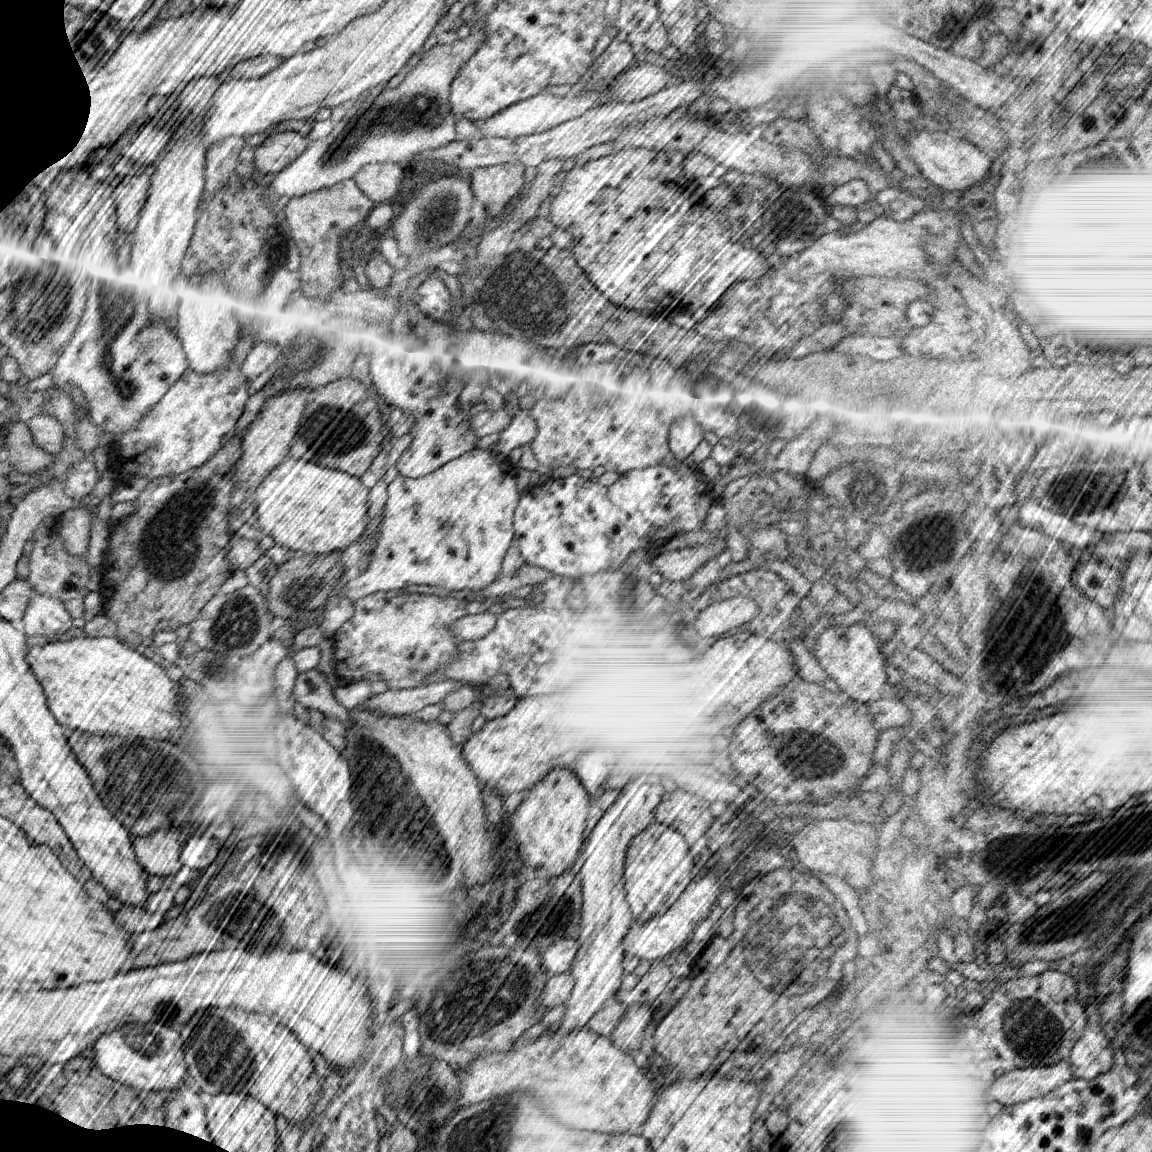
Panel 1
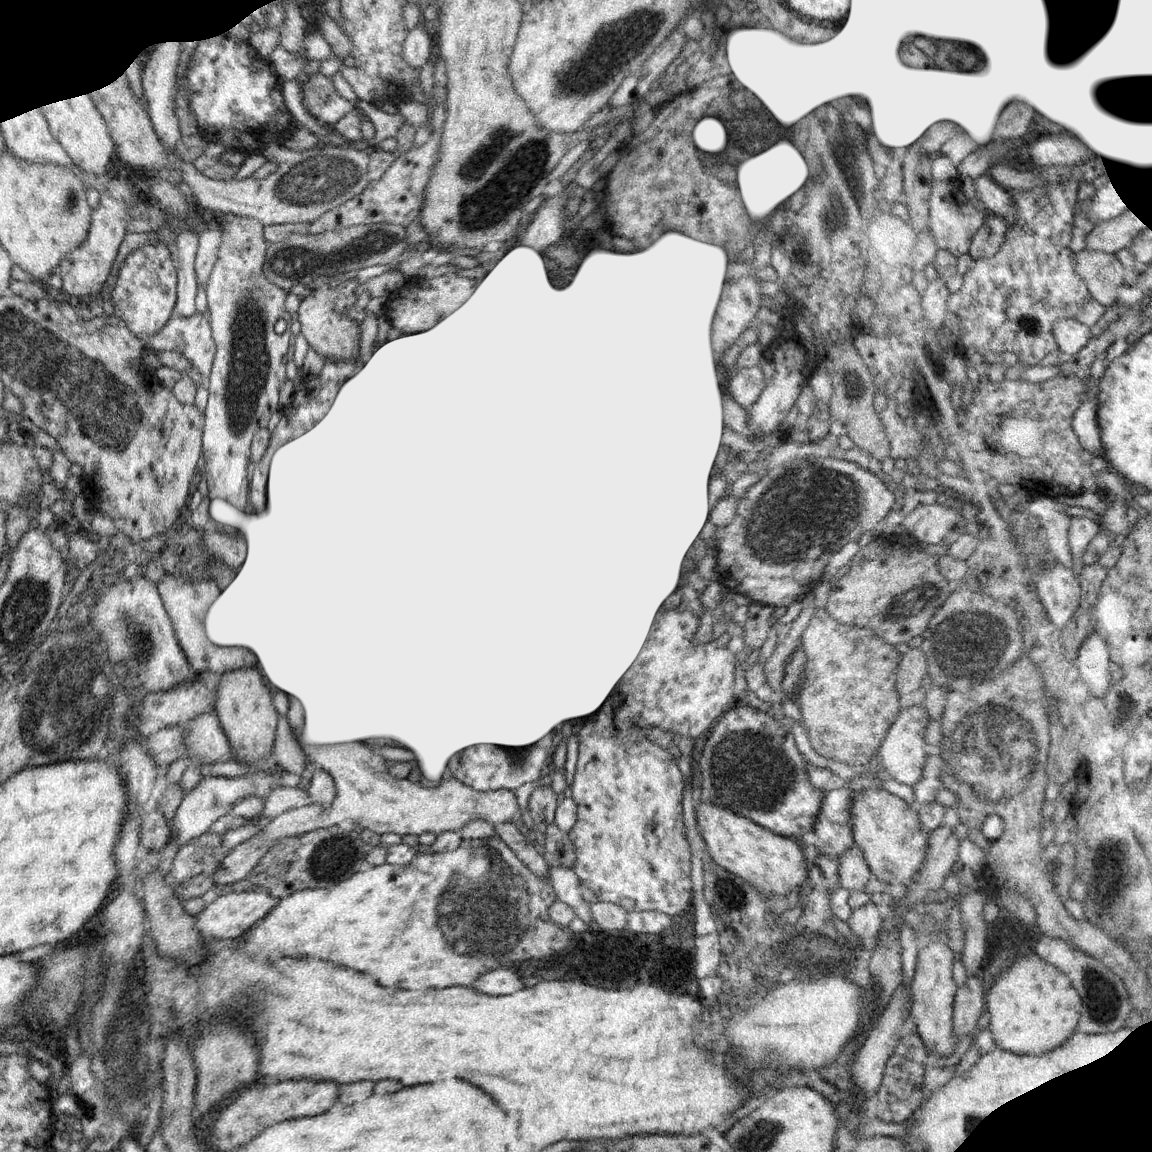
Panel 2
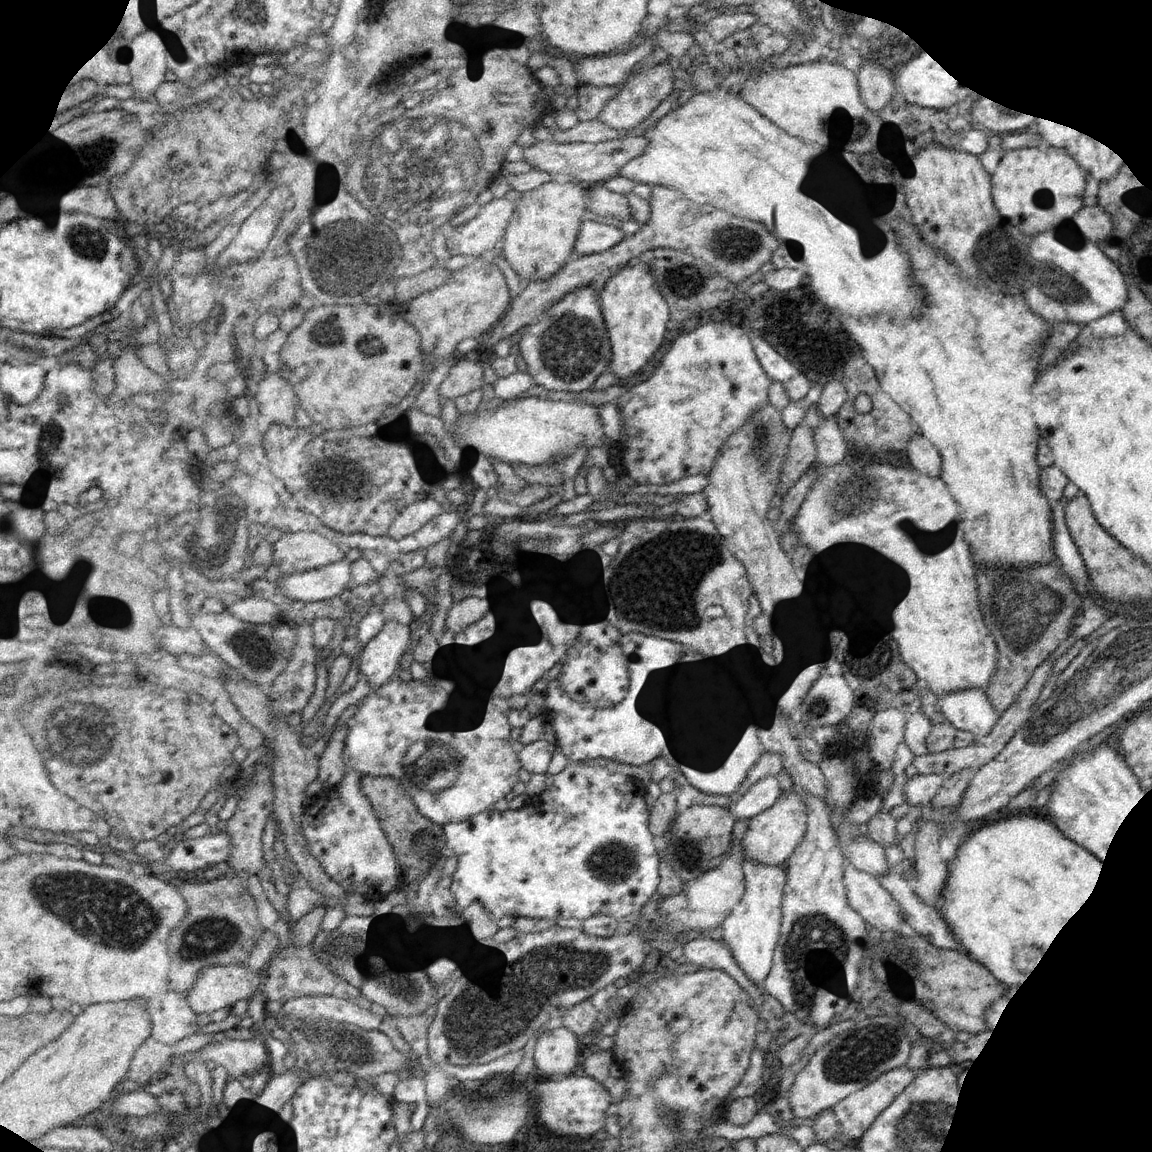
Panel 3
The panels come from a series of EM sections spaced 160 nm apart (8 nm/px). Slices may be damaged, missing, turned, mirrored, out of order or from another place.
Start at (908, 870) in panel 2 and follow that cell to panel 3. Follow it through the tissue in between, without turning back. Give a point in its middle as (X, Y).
(541, 231)

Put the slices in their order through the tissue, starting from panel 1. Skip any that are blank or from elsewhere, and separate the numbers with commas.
1, 3, 2

